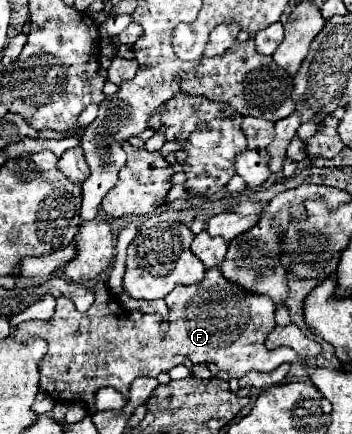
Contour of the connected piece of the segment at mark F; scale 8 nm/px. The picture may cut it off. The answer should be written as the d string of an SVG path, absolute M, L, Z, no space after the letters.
M218 267L208 269L204 279L186 285L186 287L176 287L166 299L168 303L168 331L160 335L160 325L162 317L158 315L142 315L138 321L128 321L124 315L114 313L114 299L108 297L108 287L104 281L96 283L96 301L94 305L86 311L80 313L76 311L74 303L60 295L56 303L56 313L54 319L50 321L24 321L16 327L16 335L42 335L48 341L48 353L40 361L40 389L44 389L52 399L60 399L64 403L84 403L86 405L86 415L94 415L94 395L102 387L112 387L120 391L126 399L130 393L130 385L136 377L158 377L160 373L170 371L176 365L182 365L186 357L198 365L198 363L216 363L218 369L230 373L230 377L242 377L242 373L248 371L272 371L280 367L282 363L298 363L298 355L288 349L288 347L278 347L274 351L268 351L264 341L269 333L276 326L274 301L270 297L246 293L242 287L234 285L232 281L226 281L222 277L222 271Z

